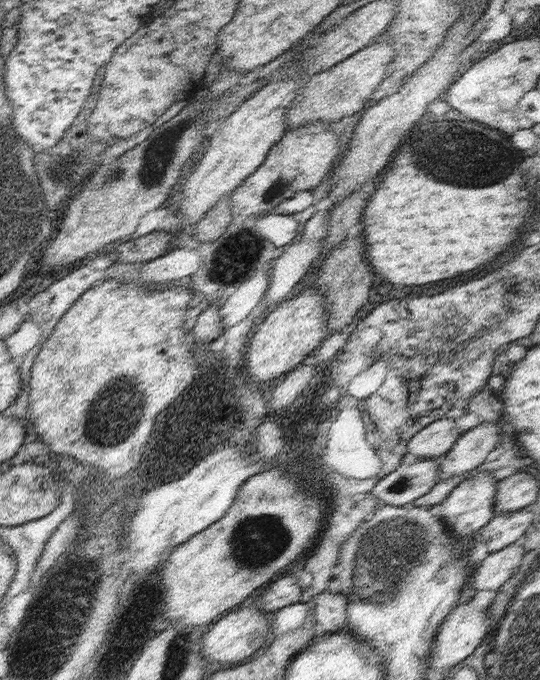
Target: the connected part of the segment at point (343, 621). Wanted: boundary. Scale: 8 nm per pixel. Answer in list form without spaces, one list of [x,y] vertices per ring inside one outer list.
[[[321,592],[315,598],[314,615],[317,627],[322,628],[324,633],[335,633],[341,631],[347,626],[347,599],[341,593],[332,594],[330,592]]]

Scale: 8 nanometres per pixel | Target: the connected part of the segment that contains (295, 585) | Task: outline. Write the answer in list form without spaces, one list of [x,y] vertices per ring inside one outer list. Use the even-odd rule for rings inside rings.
[[[292,574],[276,580],[257,603],[260,610],[274,614],[282,608],[299,602],[304,598],[304,589],[298,579]]]

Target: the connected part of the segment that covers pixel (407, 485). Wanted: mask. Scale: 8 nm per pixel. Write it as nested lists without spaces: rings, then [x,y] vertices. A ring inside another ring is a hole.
[[[417,459],[413,464],[401,465],[379,480],[372,489],[377,506],[409,506],[421,496],[428,494],[438,483],[439,459]]]

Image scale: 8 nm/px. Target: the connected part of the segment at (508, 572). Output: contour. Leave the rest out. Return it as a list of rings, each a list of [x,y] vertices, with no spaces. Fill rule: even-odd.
[[[524,538],[514,541],[498,552],[490,553],[471,570],[472,586],[476,591],[499,588],[520,568],[524,556]]]

